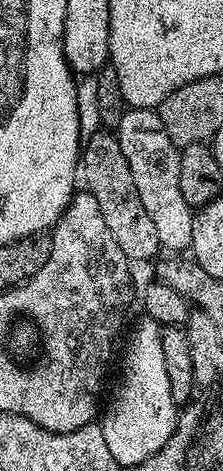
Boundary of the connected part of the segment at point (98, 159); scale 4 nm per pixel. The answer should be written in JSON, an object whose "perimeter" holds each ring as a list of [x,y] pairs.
{"perimeter":[[[101,128],[92,134],[82,146],[82,182],[87,193],[98,200],[98,208],[102,208],[102,216],[106,220],[106,228],[118,240],[118,248],[133,263],[148,262],[162,247],[158,240],[158,232],[154,232],[154,224],[146,208],[142,208],[142,199],[134,188],[134,176],[130,176],[130,164],[126,164],[126,156],[122,156],[122,144],[118,144],[115,133]]]}

